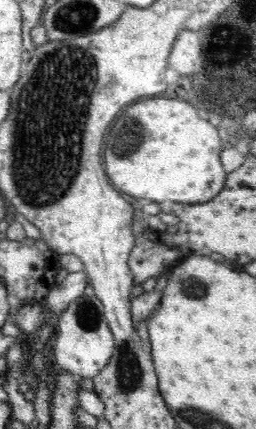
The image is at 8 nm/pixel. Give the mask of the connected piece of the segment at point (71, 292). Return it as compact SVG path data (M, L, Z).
M84 272L69 273L60 285L55 284L49 290L49 294L40 303L44 302L56 314L62 313L71 302L83 296L88 283Z

